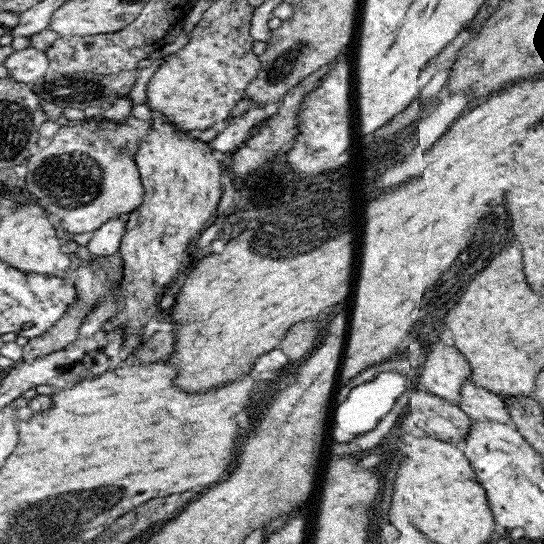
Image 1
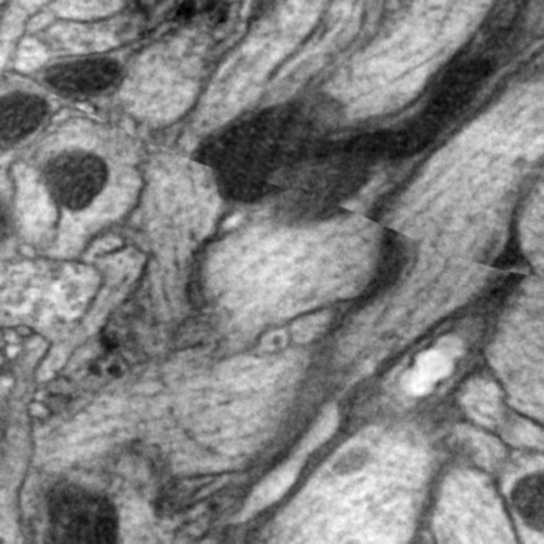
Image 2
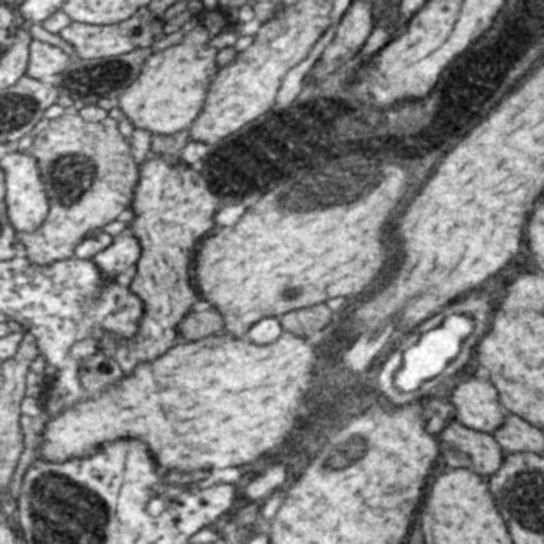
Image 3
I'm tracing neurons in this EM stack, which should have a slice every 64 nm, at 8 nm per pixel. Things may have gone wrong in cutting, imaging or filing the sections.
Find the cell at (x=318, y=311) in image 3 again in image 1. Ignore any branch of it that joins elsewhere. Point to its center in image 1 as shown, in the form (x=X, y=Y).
(x=303, y=335)

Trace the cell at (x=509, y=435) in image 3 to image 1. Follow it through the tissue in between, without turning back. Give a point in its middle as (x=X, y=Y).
(x=482, y=405)

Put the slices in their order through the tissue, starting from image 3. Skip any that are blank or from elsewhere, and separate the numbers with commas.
3, 2, 1

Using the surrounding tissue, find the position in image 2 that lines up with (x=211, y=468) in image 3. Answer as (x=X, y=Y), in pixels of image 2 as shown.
(x=221, y=471)

